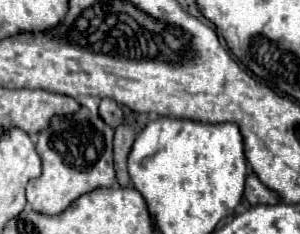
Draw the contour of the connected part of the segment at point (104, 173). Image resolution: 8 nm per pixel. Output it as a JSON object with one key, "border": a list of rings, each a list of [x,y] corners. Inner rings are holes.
{"border":[[[80,100],[80,108],[68,116],[54,116],[46,130],[38,132],[36,150],[42,158],[42,174],[26,186],[26,198],[36,212],[64,212],[82,192],[114,186],[112,166],[112,136],[114,130],[98,116],[94,100]]]}

